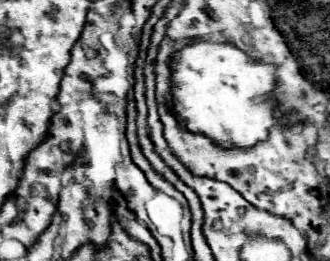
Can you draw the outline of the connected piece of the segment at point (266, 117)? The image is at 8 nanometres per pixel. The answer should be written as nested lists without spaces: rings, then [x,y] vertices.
[[[198,38],[192,40],[190,46],[176,52],[172,66],[172,80],[174,80],[174,88],[172,88],[174,112],[186,124],[188,130],[206,134],[224,148],[254,146],[256,142],[268,138],[268,130],[276,122],[272,116],[276,106],[276,98],[272,94],[276,84],[274,66],[252,62],[232,42],[208,42],[204,38]]]

